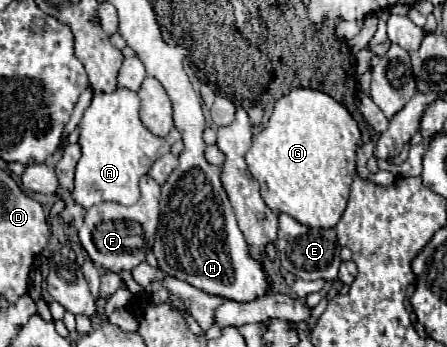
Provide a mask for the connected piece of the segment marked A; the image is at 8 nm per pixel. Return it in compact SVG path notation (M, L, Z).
M118 87L114 93L94 95L90 107L86 109L86 113L80 121L80 139L78 139L78 143L82 145L82 157L76 165L76 181L74 181L74 189L72 189L74 201L78 205L82 205L84 209L90 209L104 201L114 201L120 205L134 205L140 197L140 189L138 189L140 177L146 175L150 171L150 167L154 165L154 161L160 159L164 153L168 153L171 146L180 139L180 133L176 129L172 129L166 137L152 135L142 125L138 111L140 111L138 95L134 91L126 91L122 87Z

